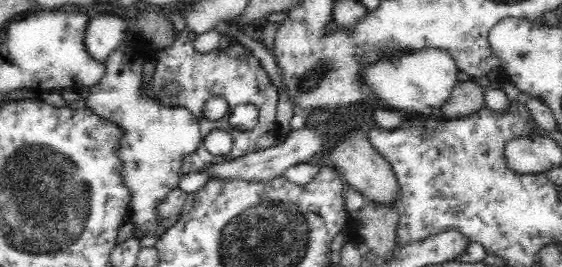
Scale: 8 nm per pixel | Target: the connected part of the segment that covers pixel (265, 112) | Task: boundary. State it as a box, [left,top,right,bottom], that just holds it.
[149,32,282,174]

